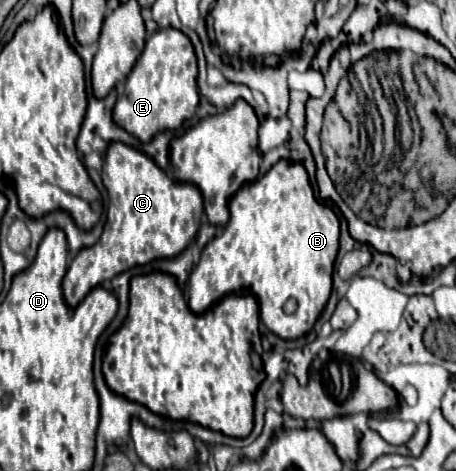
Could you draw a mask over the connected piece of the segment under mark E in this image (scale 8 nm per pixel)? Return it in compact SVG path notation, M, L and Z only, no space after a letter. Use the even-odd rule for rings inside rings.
M172 27L158 29L152 37L148 37L144 53L128 75L126 93L114 107L116 123L124 125L124 129L140 137L140 141L150 141L160 131L178 129L196 113L200 101L196 77L198 65L190 39Z

